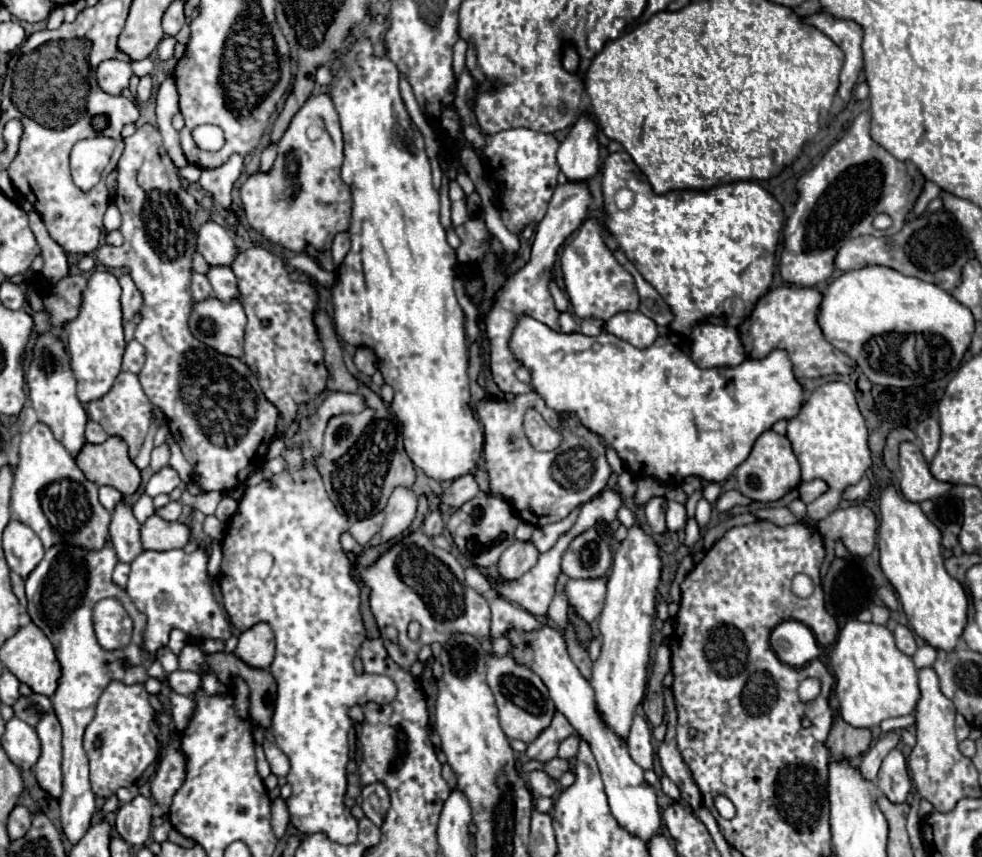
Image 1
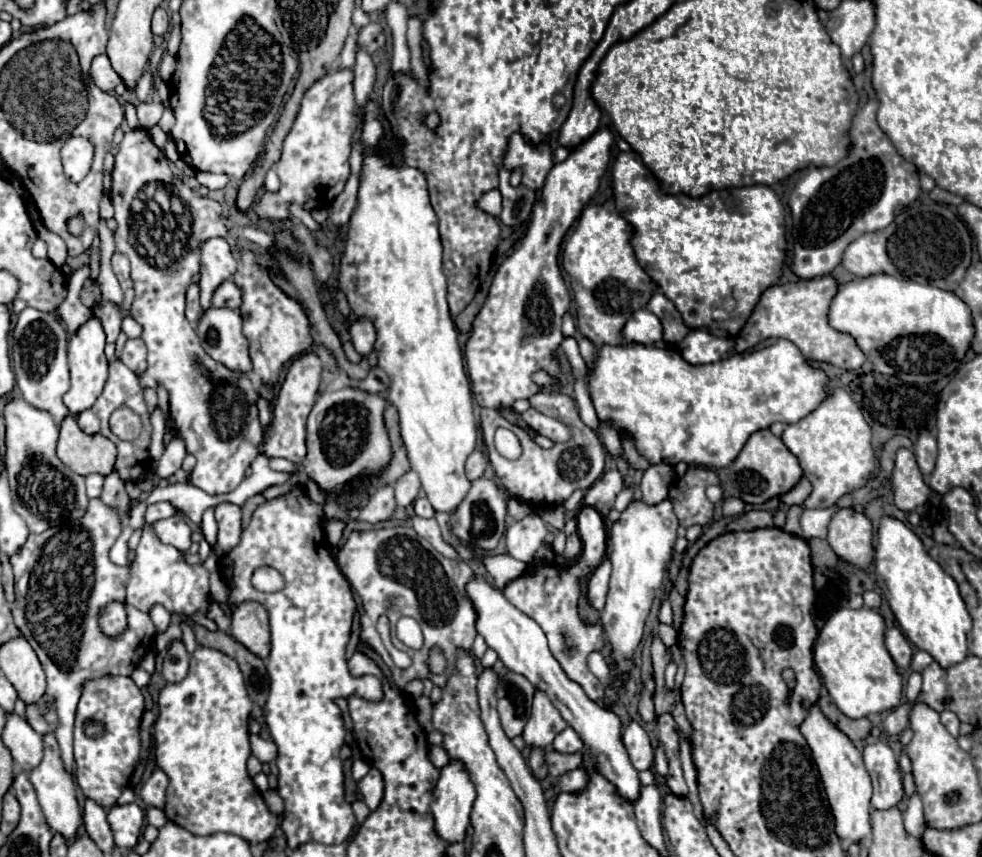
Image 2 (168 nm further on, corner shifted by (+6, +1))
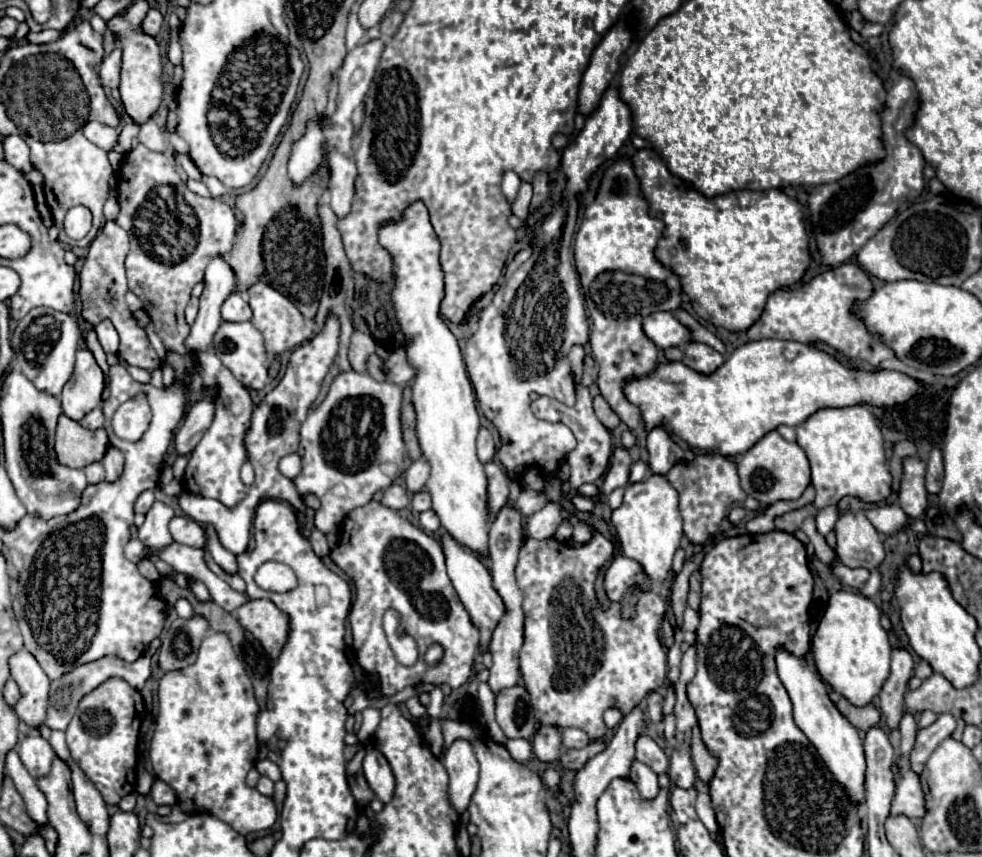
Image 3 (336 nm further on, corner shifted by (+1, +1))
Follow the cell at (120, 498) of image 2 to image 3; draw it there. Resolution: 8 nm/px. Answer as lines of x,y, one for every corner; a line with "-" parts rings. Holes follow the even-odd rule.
114,446
108,448
108,454
102,460
104,470
106,470
106,480
108,482
116,482
124,470
124,456
120,454
120,450
116,450

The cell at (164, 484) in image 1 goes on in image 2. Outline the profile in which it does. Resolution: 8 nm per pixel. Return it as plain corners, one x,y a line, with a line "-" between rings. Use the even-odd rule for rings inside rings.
173,436
173,440
167,444
167,448
165,448
163,456
161,456
157,474
161,478
169,478
171,474
175,474
181,468
181,462
183,462
185,456
187,456
187,450
183,446
183,440
179,436

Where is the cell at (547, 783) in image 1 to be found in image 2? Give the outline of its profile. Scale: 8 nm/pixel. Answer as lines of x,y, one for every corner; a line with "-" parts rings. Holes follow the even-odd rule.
531,748
529,768
537,778
545,778
547,776
547,764
545,764
545,750
543,748

